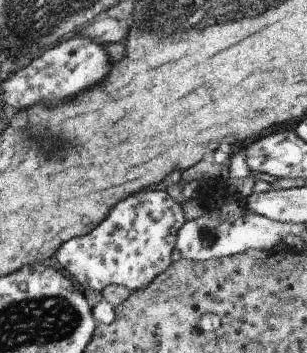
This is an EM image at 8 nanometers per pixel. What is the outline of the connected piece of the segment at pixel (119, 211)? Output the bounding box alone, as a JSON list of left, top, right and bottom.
[54,189,184,292]

